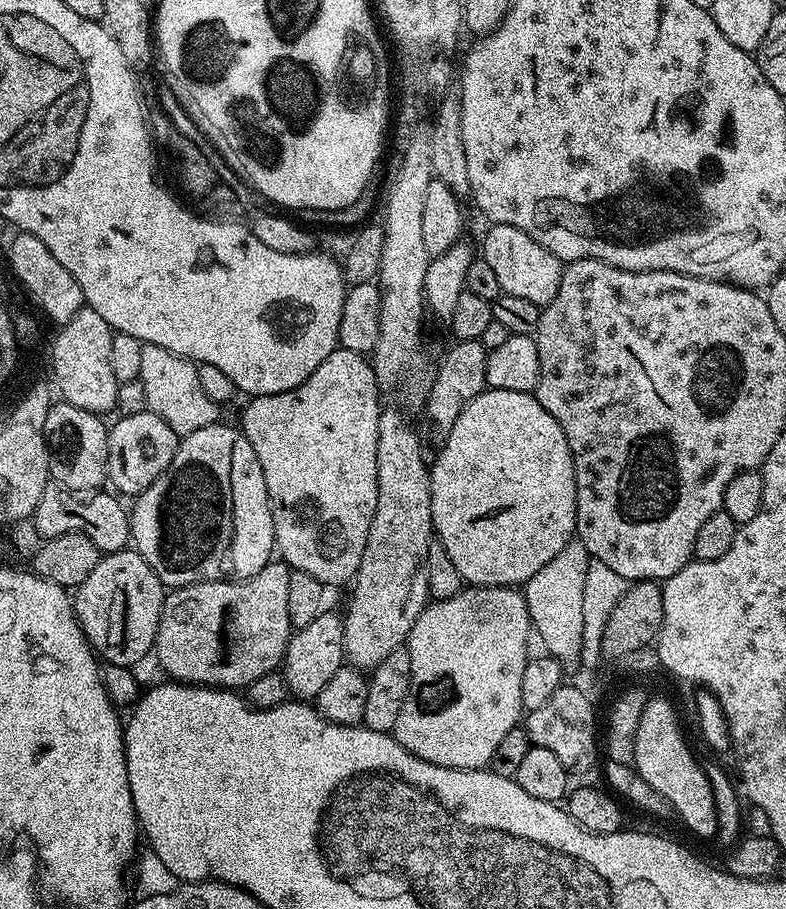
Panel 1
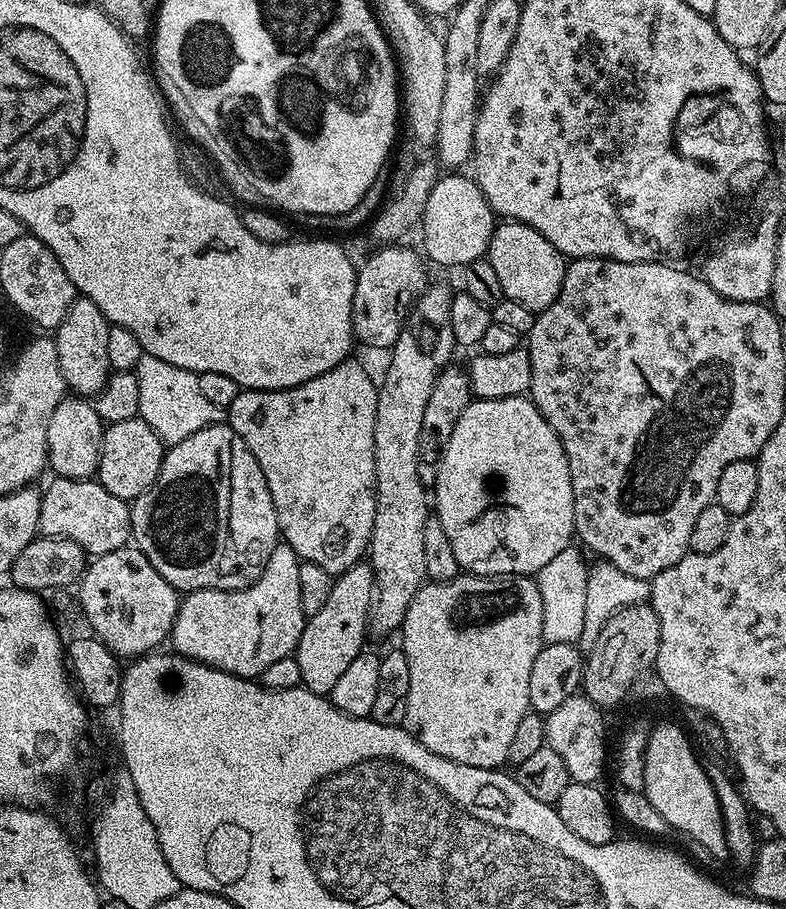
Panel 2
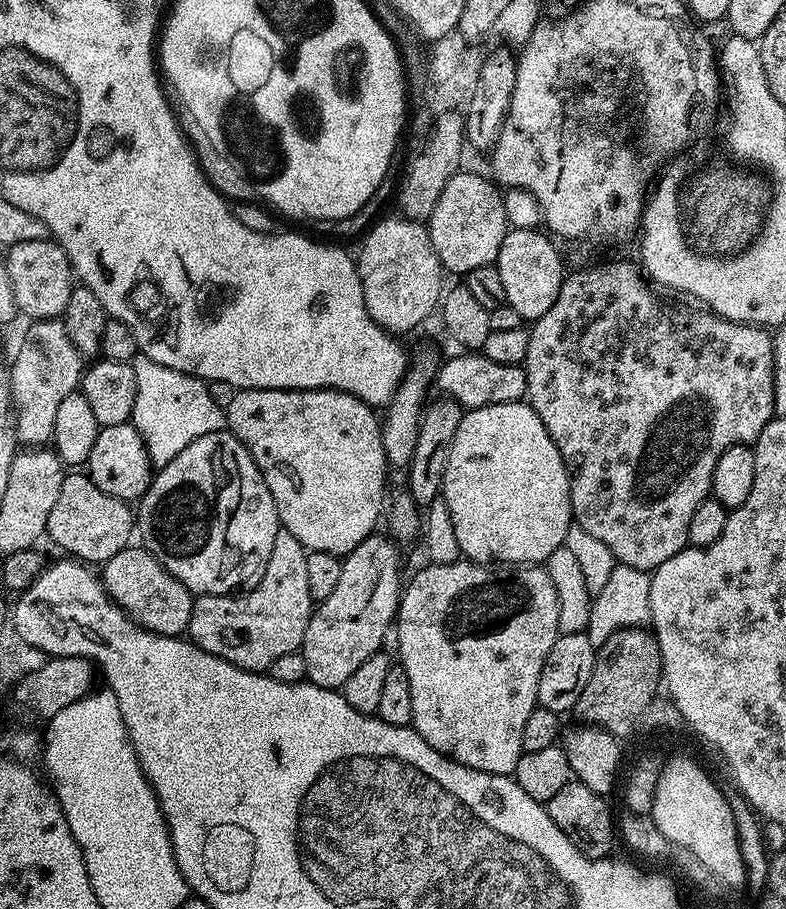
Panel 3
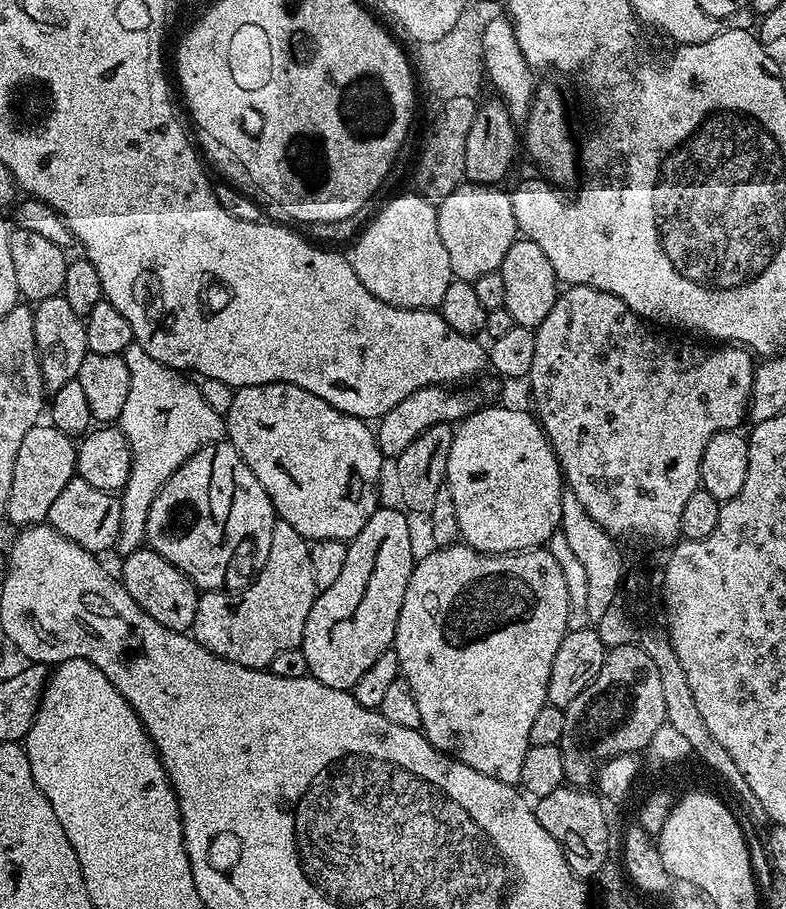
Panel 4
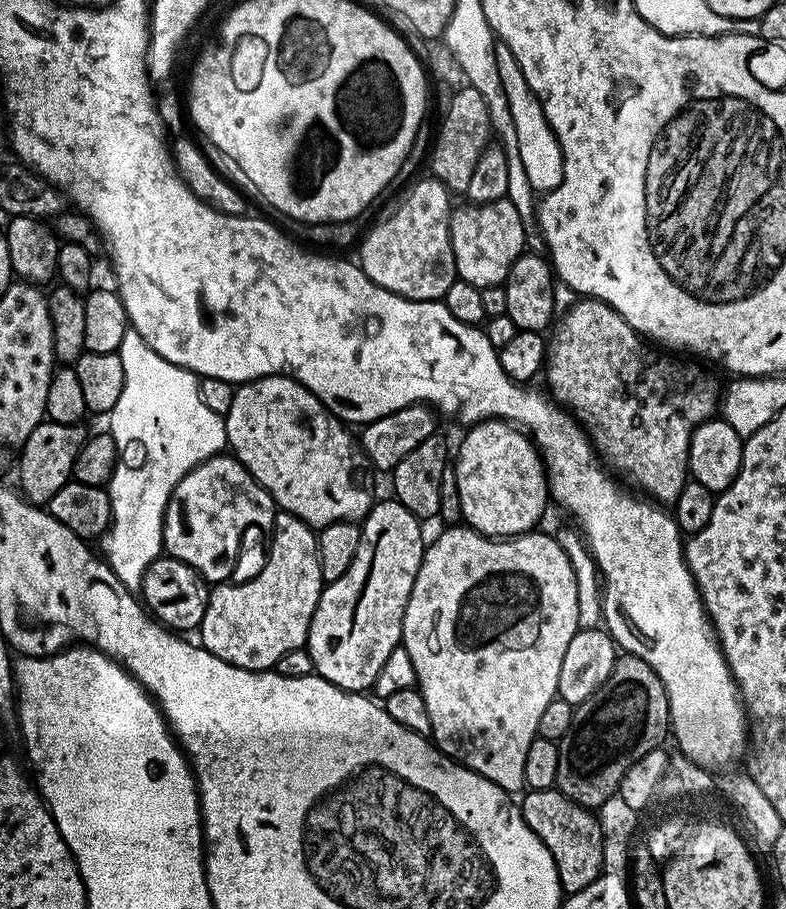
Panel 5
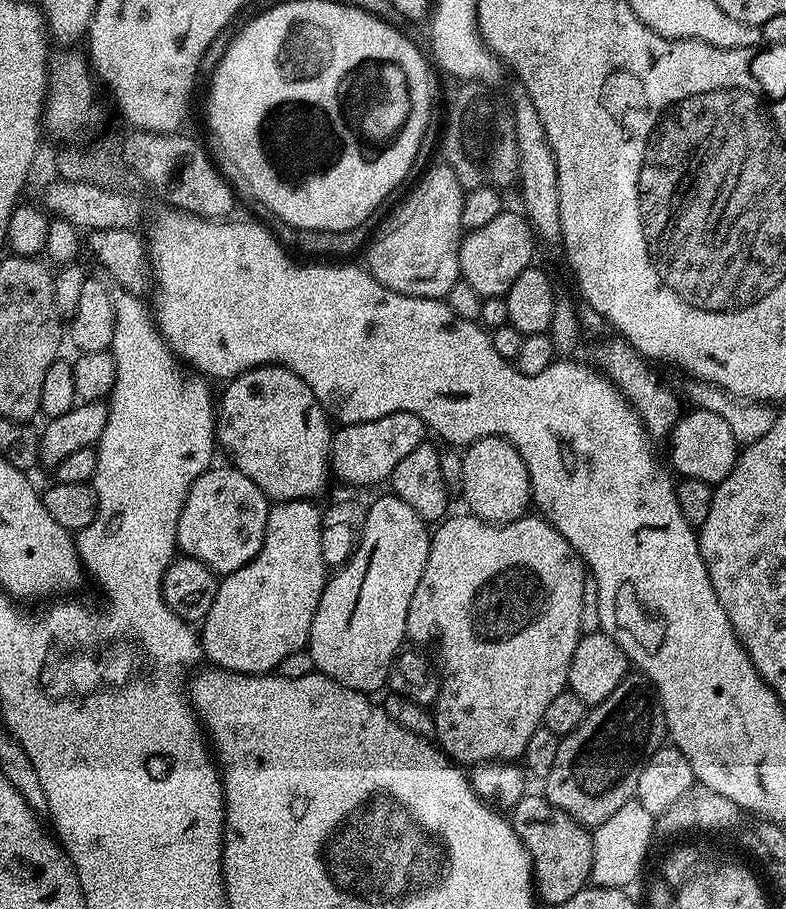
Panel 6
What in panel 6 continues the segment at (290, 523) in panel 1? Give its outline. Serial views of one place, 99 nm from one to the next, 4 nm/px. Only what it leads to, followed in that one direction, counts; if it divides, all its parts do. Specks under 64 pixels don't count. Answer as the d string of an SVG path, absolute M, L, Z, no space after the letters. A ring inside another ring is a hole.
M265 364L227 381L224 397L219 397L216 413L216 438L221 449L228 451L231 463L250 482L254 482L273 501L307 500L330 480L330 453L334 435L330 417L317 404L310 386L298 374L279 364Z

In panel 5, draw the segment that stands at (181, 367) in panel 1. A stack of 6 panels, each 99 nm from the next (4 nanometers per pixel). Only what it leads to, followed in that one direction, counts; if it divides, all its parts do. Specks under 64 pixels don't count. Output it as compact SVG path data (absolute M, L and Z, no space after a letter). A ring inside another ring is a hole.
M128 331L126 338L122 338L119 350L122 358L124 381L122 395L118 402L107 413L107 435L114 438L116 443L116 465L106 485L106 491L112 503L112 521L104 535L99 537L99 551L104 563L114 570L114 574L128 588L139 589L146 570L159 556L164 547L164 511L172 492L202 462L211 456L221 455L228 448L228 435L224 425L223 415L215 412L204 401L200 393L201 381L185 368L174 366L162 358L162 354L154 354L146 342L142 342L142 334Z

